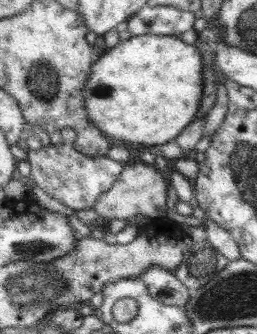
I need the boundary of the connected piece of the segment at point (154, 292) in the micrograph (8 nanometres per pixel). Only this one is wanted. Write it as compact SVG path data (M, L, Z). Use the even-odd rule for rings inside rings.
M152 265L140 278L144 282L147 292L158 303L178 307L186 305L189 290L172 271Z

